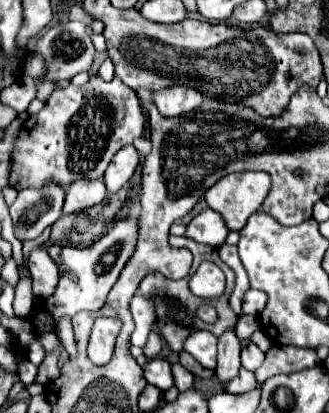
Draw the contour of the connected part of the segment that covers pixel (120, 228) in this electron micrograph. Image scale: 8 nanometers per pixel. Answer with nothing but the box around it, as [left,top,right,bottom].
[37,218,137,324]

